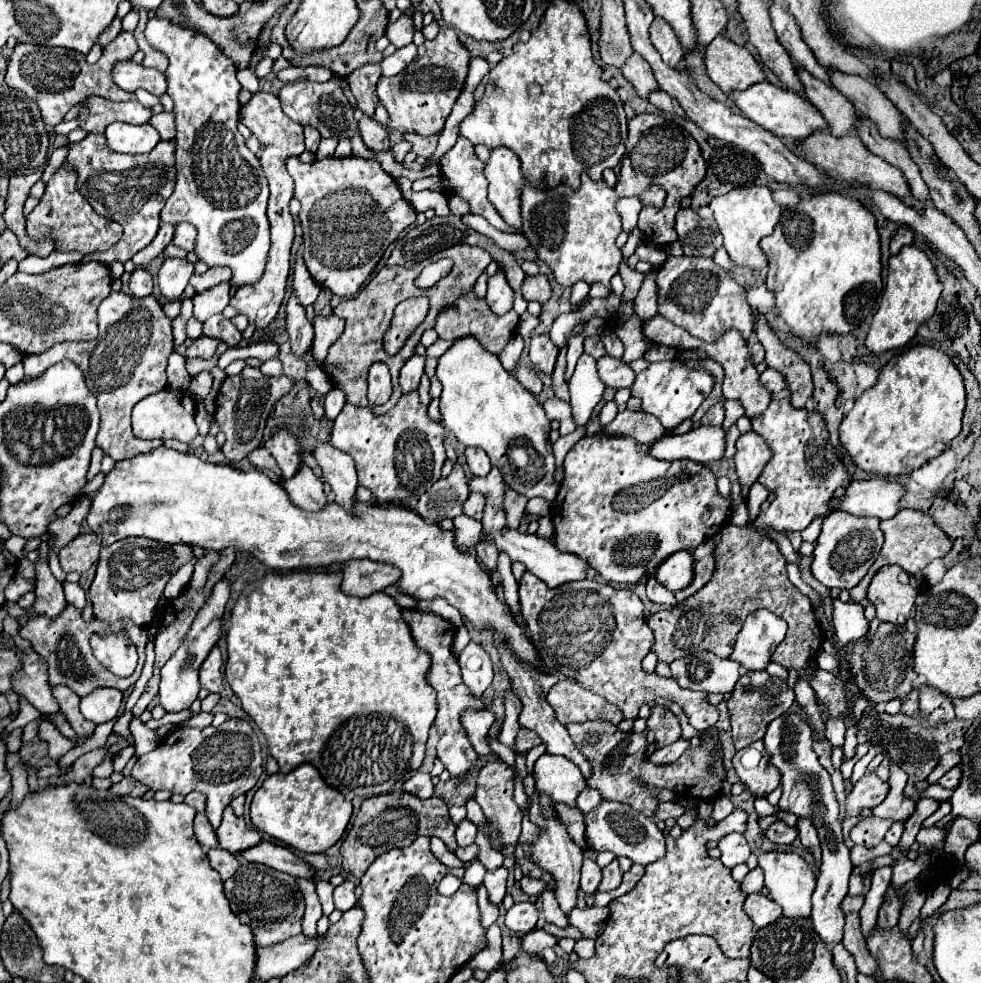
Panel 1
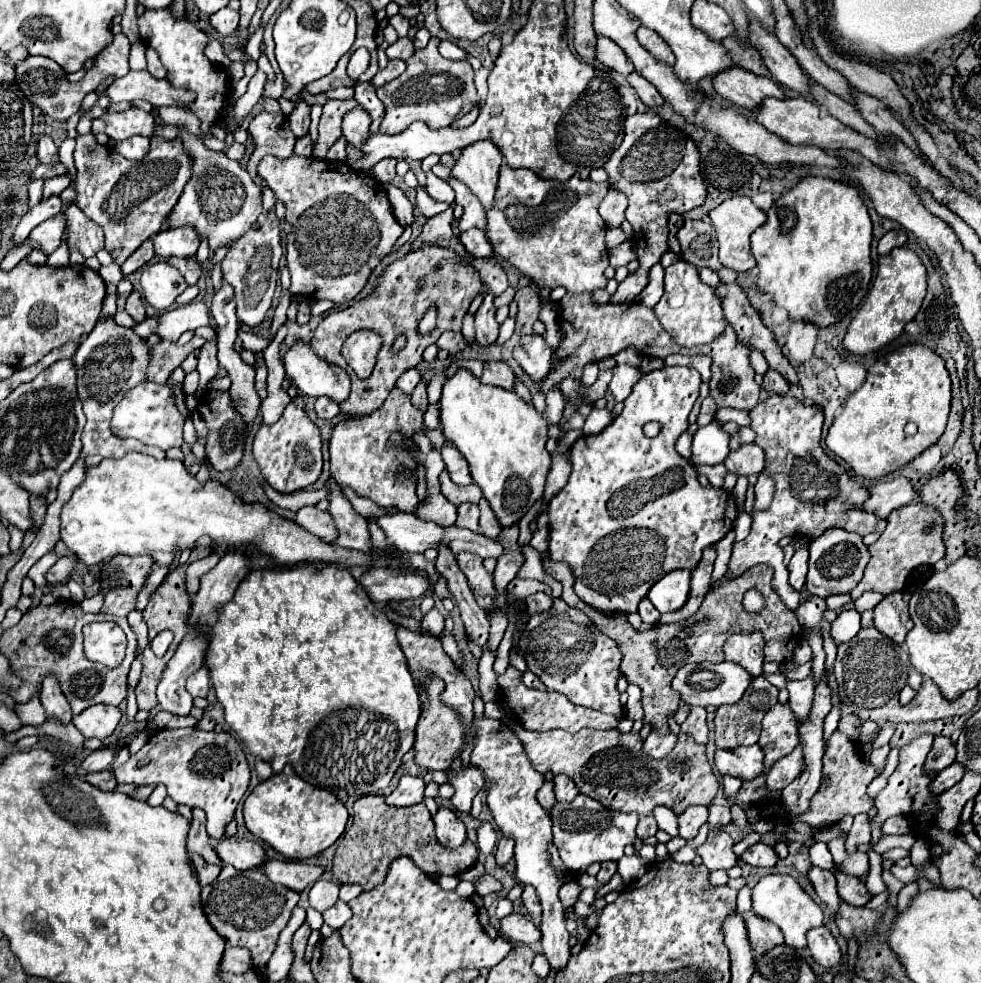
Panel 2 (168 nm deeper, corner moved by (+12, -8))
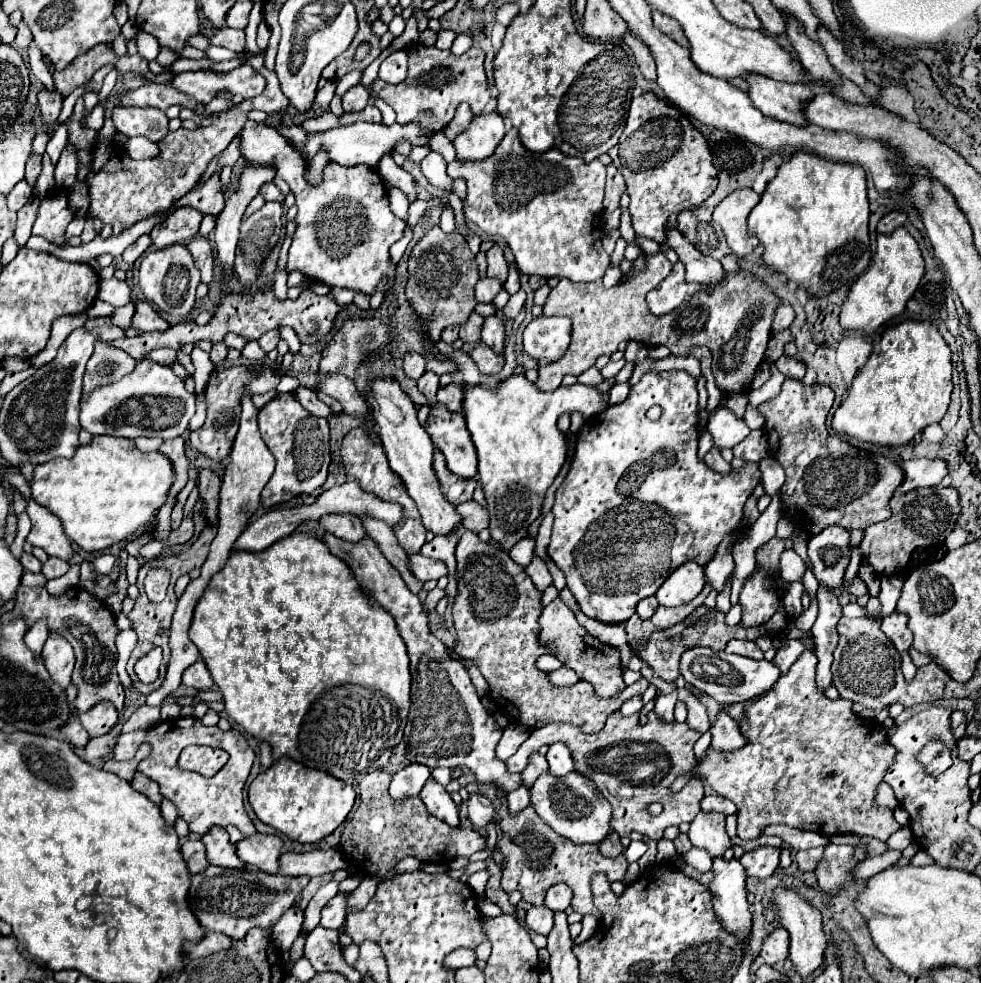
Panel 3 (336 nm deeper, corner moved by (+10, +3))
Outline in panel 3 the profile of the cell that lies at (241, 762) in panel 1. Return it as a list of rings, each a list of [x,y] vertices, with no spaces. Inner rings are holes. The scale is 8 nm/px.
[[[179,717],[179,719],[171,719],[171,721],[161,721],[159,725],[155,725],[151,729],[145,729],[145,731],[139,729],[139,731],[123,733],[117,741],[117,747],[115,747],[115,759],[117,761],[131,759],[137,753],[141,743],[149,743],[151,753],[149,753],[149,757],[145,757],[139,763],[139,771],[143,775],[147,775],[149,779],[159,783],[161,795],[177,807],[179,817],[183,817],[187,821],[187,825],[193,833],[203,835],[211,827],[235,825],[245,837],[255,835],[257,829],[253,827],[253,823],[251,823],[251,819],[249,819],[249,815],[245,813],[245,807],[243,807],[243,787],[245,787],[245,781],[249,777],[255,753],[237,729],[221,731],[219,727],[205,727],[195,717]],[[187,745],[219,747],[219,749],[229,753],[229,761],[225,763],[225,767],[217,775],[213,775],[209,779],[199,775],[199,773],[181,771],[177,767],[177,759],[179,759],[179,753]]]

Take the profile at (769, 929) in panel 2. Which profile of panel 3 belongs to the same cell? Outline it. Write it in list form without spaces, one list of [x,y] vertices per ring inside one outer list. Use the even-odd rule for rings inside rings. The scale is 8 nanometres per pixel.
[[[779,927],[765,939],[761,959],[767,965],[775,965],[777,961],[785,961],[787,957],[789,957],[789,933],[783,927]]]

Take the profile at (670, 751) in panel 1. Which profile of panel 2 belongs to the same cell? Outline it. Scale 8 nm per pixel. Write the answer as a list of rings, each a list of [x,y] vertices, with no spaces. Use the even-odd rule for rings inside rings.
[[[651,732],[647,736],[647,740],[643,742],[643,748],[645,748],[645,754],[647,756],[653,756],[655,760],[661,760],[663,756],[667,756],[677,744],[677,736],[675,734],[667,734],[667,736],[661,736],[657,732]]]

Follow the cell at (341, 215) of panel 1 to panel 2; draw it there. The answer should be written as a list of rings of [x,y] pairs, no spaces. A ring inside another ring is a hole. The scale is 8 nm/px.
[[[297,154],[289,160],[265,156],[259,162],[257,172],[285,204],[285,220],[293,226],[287,234],[287,268],[291,272],[289,292],[309,300],[329,300],[337,306],[355,298],[373,268],[391,252],[403,234],[403,226],[391,210],[383,184],[377,184],[375,178],[349,168],[343,162],[299,158]],[[297,230],[301,234],[305,232],[307,244],[297,238]]]

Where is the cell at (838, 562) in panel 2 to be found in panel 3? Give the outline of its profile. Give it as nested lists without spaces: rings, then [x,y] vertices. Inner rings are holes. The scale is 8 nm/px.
[[[831,525],[819,535],[809,537],[807,555],[821,585],[827,585],[831,589],[841,587],[845,569],[849,565],[849,549],[849,531],[837,525]]]

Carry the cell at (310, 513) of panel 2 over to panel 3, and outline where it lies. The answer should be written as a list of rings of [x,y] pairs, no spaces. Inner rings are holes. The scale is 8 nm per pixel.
[[[325,515],[321,517],[321,525],[347,543],[359,543],[367,537],[359,517],[355,515]]]

